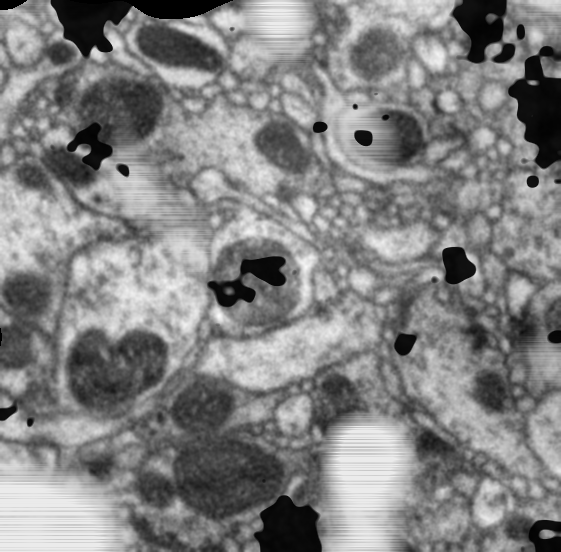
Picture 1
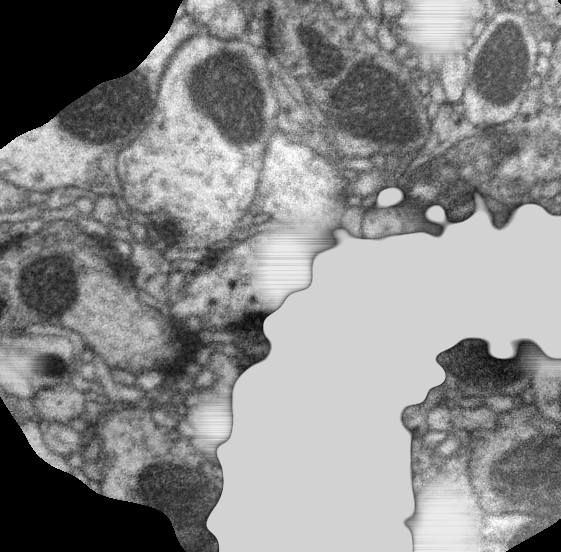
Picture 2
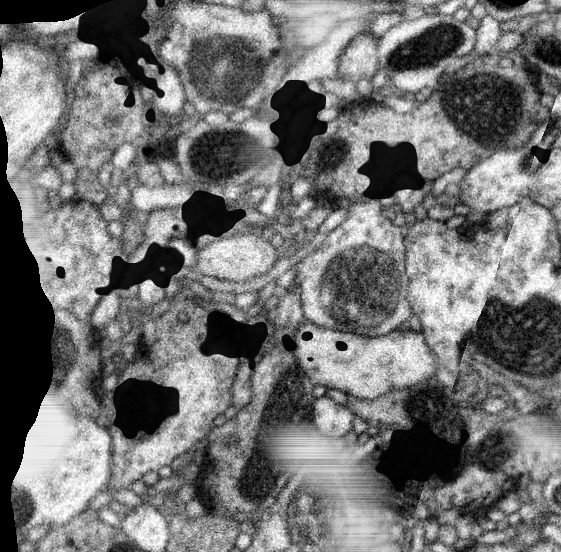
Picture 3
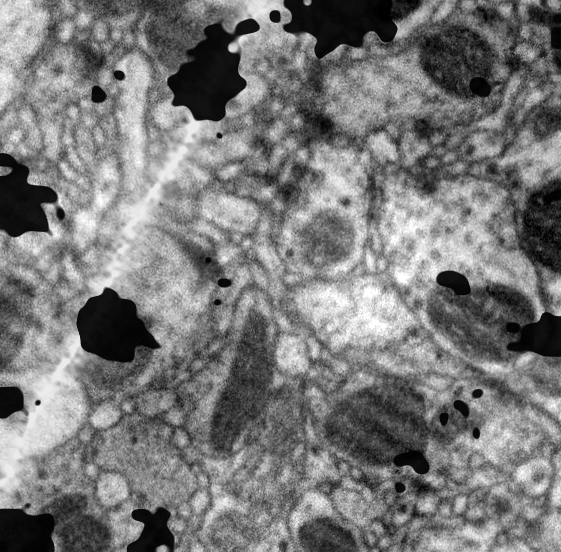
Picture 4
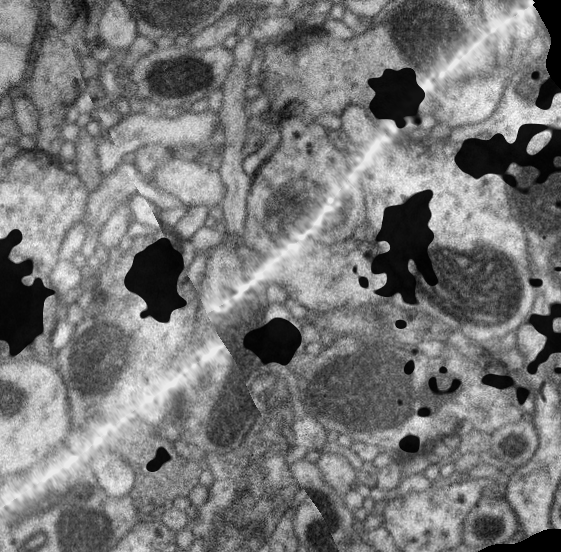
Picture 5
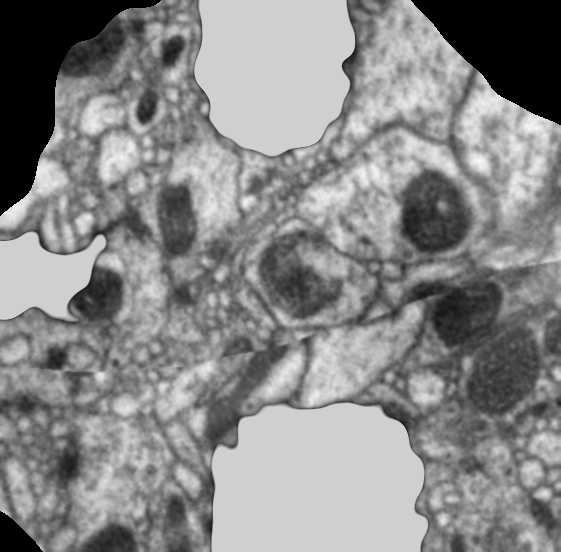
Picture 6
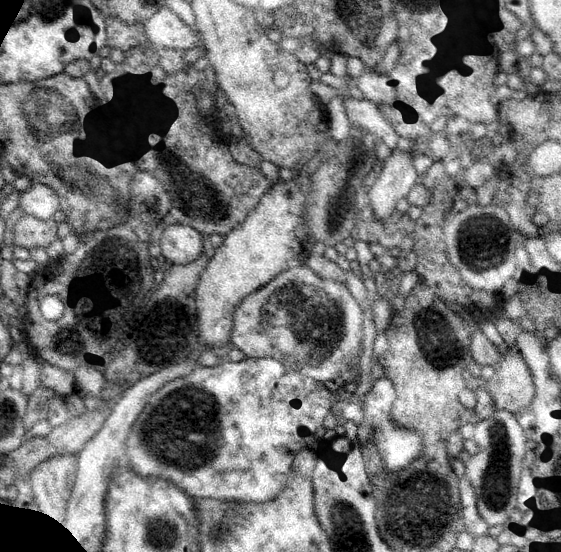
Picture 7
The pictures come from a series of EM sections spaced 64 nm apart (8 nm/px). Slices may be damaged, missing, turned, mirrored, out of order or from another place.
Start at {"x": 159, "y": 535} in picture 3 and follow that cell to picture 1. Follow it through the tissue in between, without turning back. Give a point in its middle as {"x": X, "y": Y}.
{"x": 493, "y": 501}

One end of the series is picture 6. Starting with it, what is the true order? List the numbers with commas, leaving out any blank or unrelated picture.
6, 7, 1, 3, 5, 4, 2

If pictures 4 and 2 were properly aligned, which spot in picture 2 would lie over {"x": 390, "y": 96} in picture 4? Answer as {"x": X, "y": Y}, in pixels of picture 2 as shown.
{"x": 123, "y": 315}

